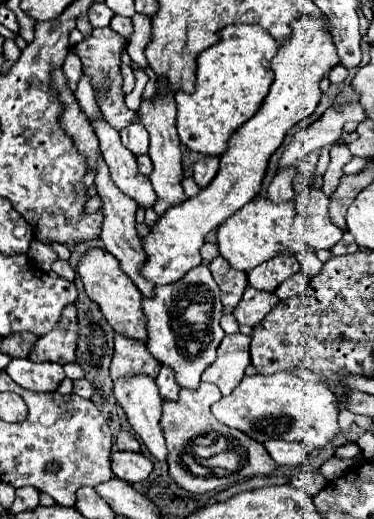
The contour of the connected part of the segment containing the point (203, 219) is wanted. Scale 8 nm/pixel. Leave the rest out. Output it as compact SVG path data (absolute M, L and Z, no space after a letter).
M302 16L294 22L294 34L284 46L280 46L278 56L272 60L274 82L268 96L264 98L260 110L232 134L214 180L200 188L194 198L186 198L184 202L168 208L142 238L142 248L148 258L142 264L140 274L148 282L172 284L202 262L200 248L206 242L206 234L218 230L220 224L224 224L236 210L258 196L270 156L282 146L290 128L312 116L322 96L318 84L338 62L340 60L330 32L324 32L324 28L320 28L320 24L316 24L310 16Z

